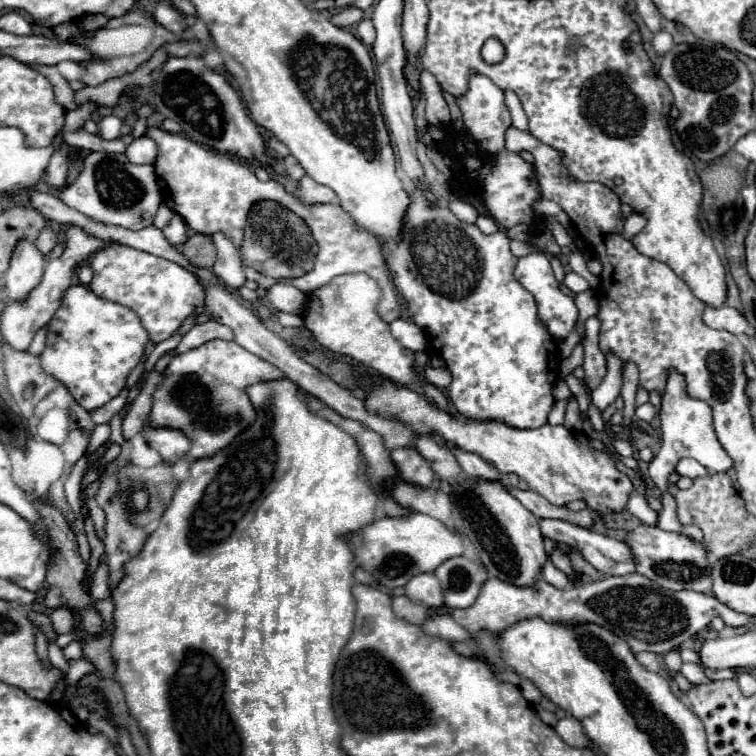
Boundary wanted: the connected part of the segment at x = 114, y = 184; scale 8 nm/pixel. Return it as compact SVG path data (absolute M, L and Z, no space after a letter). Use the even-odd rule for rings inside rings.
M95 151L83 161L83 169L71 185L55 193L65 205L87 215L93 221L139 231L153 225L153 217L161 205L161 193L153 165L133 165L121 153Z

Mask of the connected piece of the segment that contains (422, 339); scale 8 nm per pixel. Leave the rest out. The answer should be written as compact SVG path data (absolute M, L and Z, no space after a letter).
M397 319L391 323L391 333L409 351L425 351L429 345L425 331L421 327L415 327L415 323L409 319Z

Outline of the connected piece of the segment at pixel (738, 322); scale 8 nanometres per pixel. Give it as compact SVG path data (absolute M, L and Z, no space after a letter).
M723 305L719 309L713 309L713 307L707 307L703 311L703 323L707 327L713 327L713 329L723 329L723 331L731 331L735 335L755 335L755 329L747 323L747 319L731 309L729 305Z

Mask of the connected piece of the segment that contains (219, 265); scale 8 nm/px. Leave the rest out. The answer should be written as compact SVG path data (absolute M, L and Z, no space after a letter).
M223 233L211 235L211 241L217 247L217 261L213 265L213 273L231 289L239 289L245 283L243 263L239 257L237 247L231 243L231 239Z

